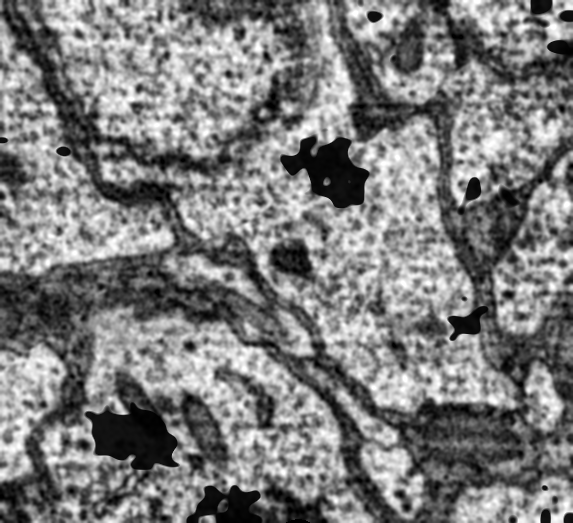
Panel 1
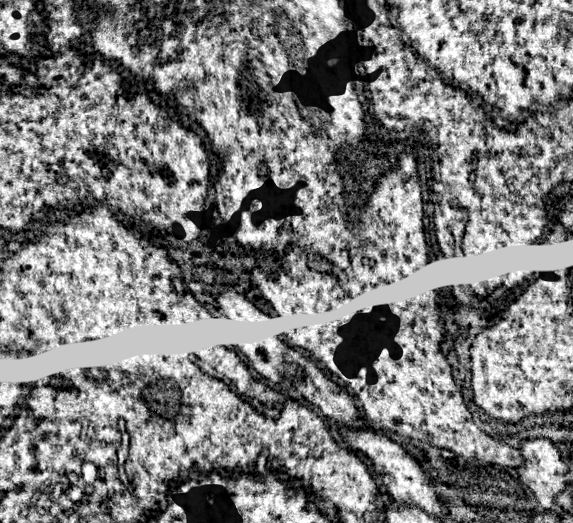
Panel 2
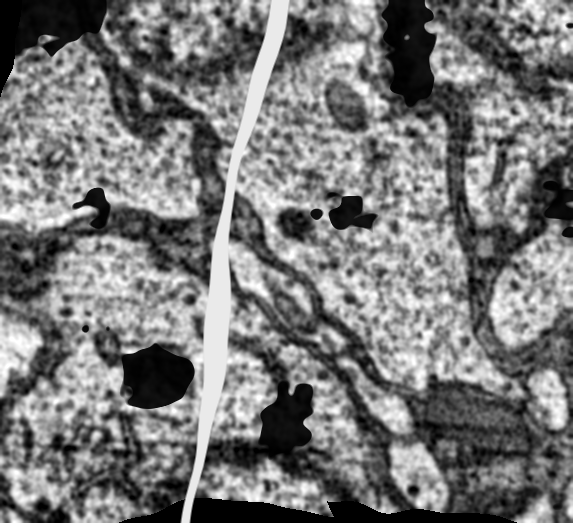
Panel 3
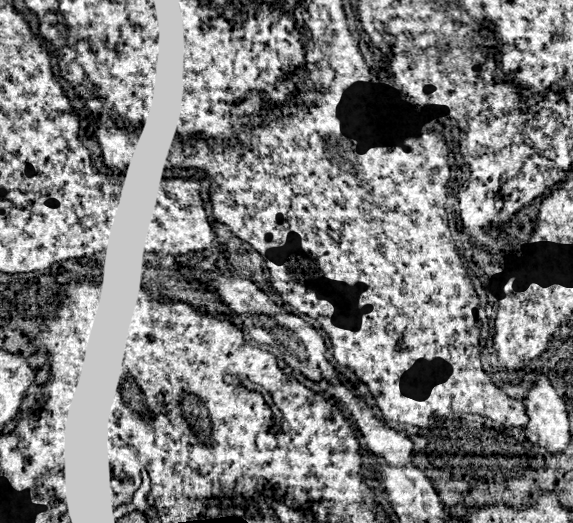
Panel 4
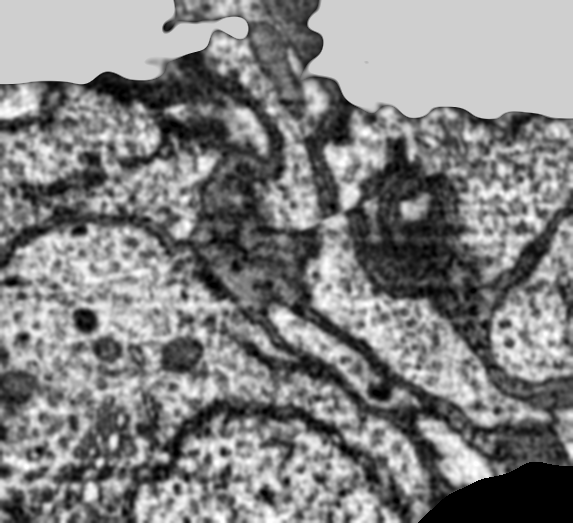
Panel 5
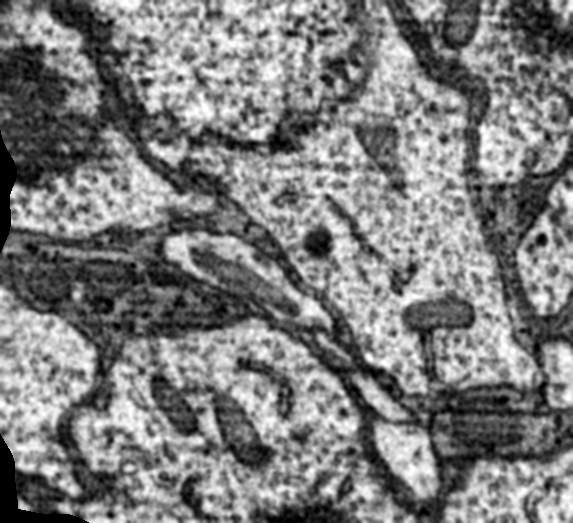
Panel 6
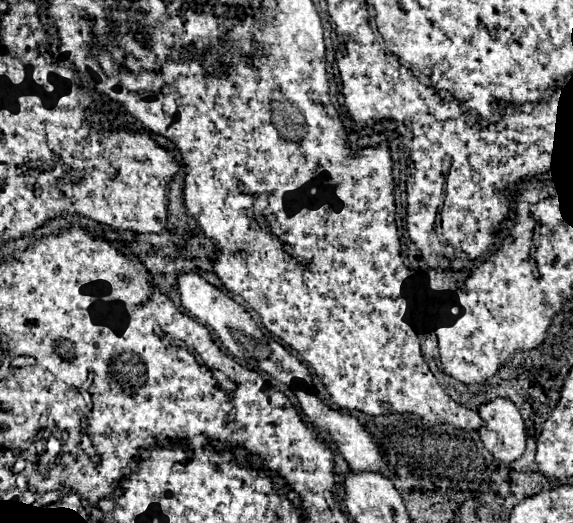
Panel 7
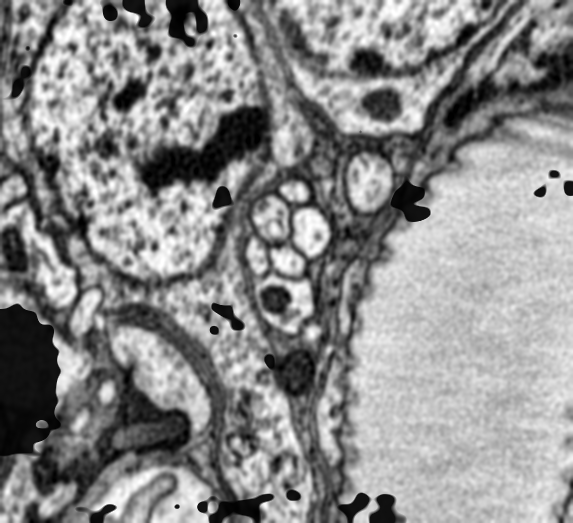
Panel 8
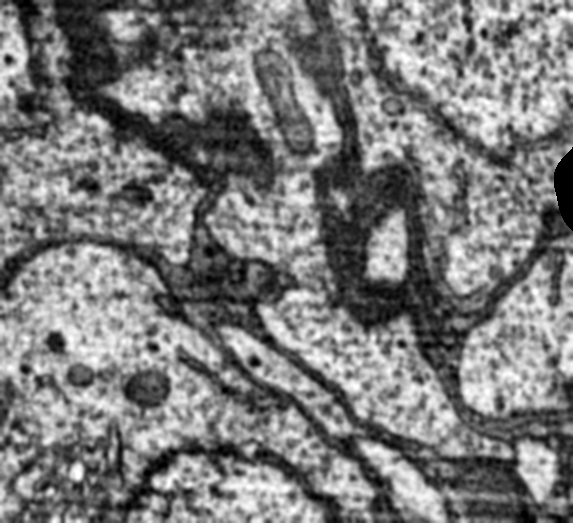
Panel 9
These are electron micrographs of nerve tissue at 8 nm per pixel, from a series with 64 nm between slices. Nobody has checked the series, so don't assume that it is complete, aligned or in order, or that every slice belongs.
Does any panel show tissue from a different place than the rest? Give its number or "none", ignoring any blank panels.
8

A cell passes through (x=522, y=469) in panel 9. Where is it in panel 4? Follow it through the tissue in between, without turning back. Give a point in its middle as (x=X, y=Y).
(x=547, y=426)

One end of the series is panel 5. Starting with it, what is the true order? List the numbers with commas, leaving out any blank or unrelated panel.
5, 9, 2, 7, 3, 4, 1, 6

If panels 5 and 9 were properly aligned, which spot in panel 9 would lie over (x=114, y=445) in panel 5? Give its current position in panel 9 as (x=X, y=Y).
(x=79, y=471)

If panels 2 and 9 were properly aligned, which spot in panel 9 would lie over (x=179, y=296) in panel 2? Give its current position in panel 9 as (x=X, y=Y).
(x=168, y=319)

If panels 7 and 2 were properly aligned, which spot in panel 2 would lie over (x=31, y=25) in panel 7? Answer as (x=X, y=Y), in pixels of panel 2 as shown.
(x=58, y=26)

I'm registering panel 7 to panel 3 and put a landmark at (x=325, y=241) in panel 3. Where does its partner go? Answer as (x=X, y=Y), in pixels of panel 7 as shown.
(x=272, y=264)

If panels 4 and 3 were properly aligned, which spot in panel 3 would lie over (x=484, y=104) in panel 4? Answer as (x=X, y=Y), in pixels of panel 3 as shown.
(x=489, y=70)

